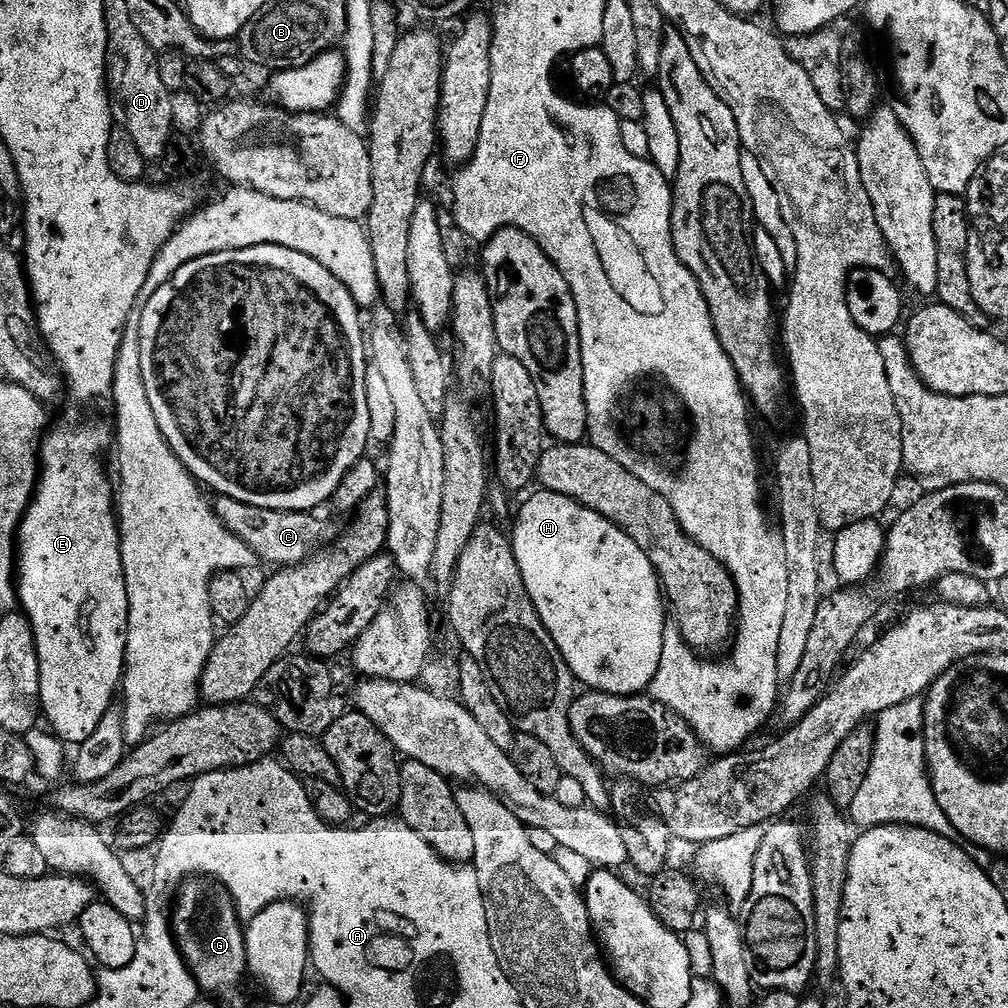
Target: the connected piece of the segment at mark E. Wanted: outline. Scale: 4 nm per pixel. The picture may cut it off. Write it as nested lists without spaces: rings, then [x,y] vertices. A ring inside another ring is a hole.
[[[76,420],[73,424],[60,424],[56,429],[43,437],[42,447],[38,452],[38,460],[42,467],[38,472],[38,483],[28,505],[28,511],[24,513],[20,521],[18,533],[18,604],[29,622],[32,623],[34,638],[36,639],[36,653],[40,659],[40,707],[43,719],[48,719],[47,727],[68,746],[79,746],[98,730],[98,722],[113,707],[118,689],[122,684],[124,674],[124,651],[126,650],[126,638],[128,637],[128,595],[126,594],[126,578],[122,570],[122,550],[120,549],[120,525],[118,523],[118,508],[114,503],[114,484],[108,481],[104,473],[104,464],[100,461],[100,455],[111,449],[114,444],[114,428],[111,423],[104,420]]]

